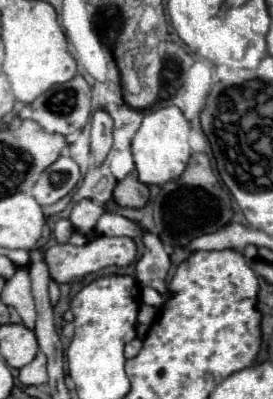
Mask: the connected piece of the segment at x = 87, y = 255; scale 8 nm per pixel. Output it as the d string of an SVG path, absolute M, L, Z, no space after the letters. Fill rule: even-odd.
M96 236L94 240L86 242L84 246L72 246L72 244L56 244L48 248L46 252L46 262L50 268L50 276L58 284L68 284L68 282L82 282L88 274L94 274L106 266L120 266L126 268L136 260L136 242L132 238L112 238L112 236Z

